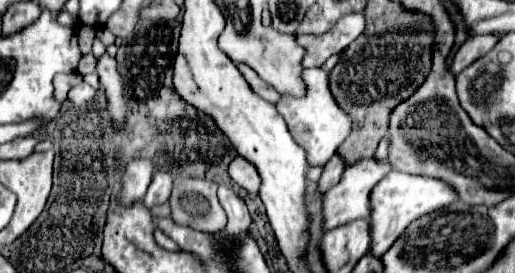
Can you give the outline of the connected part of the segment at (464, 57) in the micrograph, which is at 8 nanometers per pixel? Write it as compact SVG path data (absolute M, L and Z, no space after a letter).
M494 33L470 37L470 39L458 49L458 53L456 53L456 57L454 57L454 63L452 63L452 69L450 69L450 71L452 71L454 75L458 75L464 67L468 67L470 63L474 63L474 61L480 59L482 55L486 55L486 53L494 47L496 41L498 41L498 35L494 35Z

